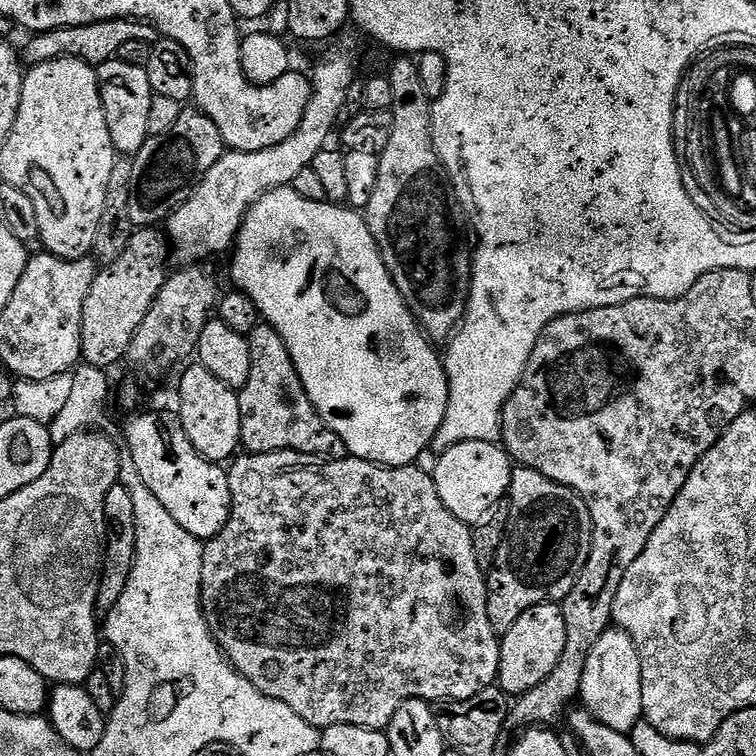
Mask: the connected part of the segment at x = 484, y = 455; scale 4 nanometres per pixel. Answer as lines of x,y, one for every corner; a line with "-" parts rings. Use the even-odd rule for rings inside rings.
462,442
439,453
437,460
440,461
431,477
438,486
438,498
446,502
446,510
450,510
450,514
463,524
476,524
490,506
501,503
507,497
514,461
499,443

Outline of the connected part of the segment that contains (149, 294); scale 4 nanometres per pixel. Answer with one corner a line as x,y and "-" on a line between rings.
159,227
136,228
125,252
116,261
103,265
97,271
82,310
80,355
83,363
112,370
119,360
127,357
138,326
142,326
146,314
150,314
154,298
158,298
164,281
170,275
168,256
170,260
168,237

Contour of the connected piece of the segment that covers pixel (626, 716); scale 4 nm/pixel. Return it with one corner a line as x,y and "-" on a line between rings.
609,630
598,638
590,658
586,658
586,674
582,674
580,700
602,726
631,733
644,720
642,706
642,662
632,639
625,632

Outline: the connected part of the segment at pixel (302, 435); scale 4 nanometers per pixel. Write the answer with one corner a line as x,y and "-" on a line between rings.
267,322
259,324
247,338
250,346
250,379
238,392
242,414
241,445
252,454
301,452
329,460
349,459
348,447
342,438
338,438
338,434
326,426
314,402
310,402
290,358
290,350
286,350
286,342
282,342
280,335

